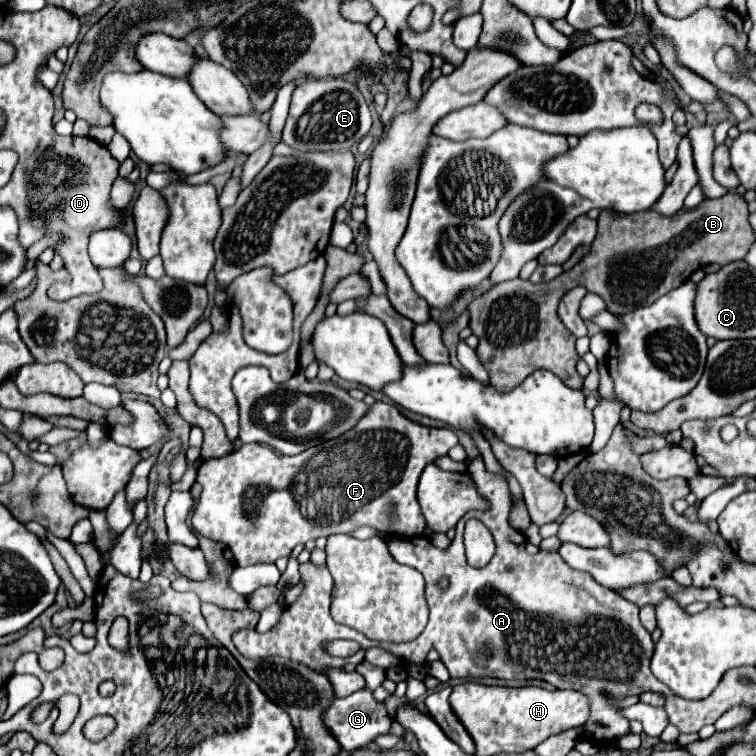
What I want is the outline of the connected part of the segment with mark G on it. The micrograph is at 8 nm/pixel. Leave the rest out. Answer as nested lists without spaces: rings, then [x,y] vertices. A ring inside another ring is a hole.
[[[368,689],[356,691],[344,699],[332,701],[328,711],[324,713],[324,721],[336,733],[336,739],[340,741],[344,751],[356,751],[356,749],[362,749],[362,747],[374,743],[376,737],[386,735],[392,725],[392,717],[386,713],[384,703],[376,701],[372,697],[372,691],[368,691]]]

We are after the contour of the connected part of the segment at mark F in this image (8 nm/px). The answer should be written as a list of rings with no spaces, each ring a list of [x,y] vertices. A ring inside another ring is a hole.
[[[376,401],[356,429],[350,429],[332,441],[310,447],[300,455],[286,457],[260,443],[246,443],[230,455],[202,461],[196,481],[204,489],[198,507],[194,509],[192,525],[204,537],[226,543],[232,549],[238,567],[246,567],[256,561],[274,563],[280,557],[288,557],[300,543],[304,545],[306,541],[336,533],[352,533],[364,525],[404,537],[422,535],[426,529],[426,519],[416,501],[416,483],[408,481],[408,477],[420,477],[430,461],[446,455],[454,445],[456,435],[450,429],[420,425],[404,417],[396,405]],[[296,491],[304,491],[304,495],[310,497],[310,519],[304,517],[302,507],[296,501],[302,499],[302,493],[298,495]]]

